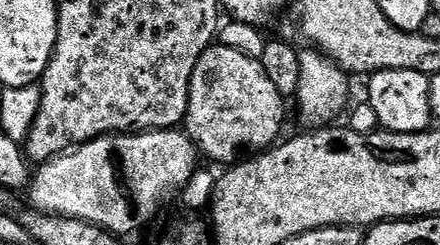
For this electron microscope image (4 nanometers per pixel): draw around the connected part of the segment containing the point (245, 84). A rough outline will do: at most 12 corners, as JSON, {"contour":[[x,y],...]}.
{"contour":[[212,45],[185,131],[227,165],[280,138],[285,96],[260,60]]}

